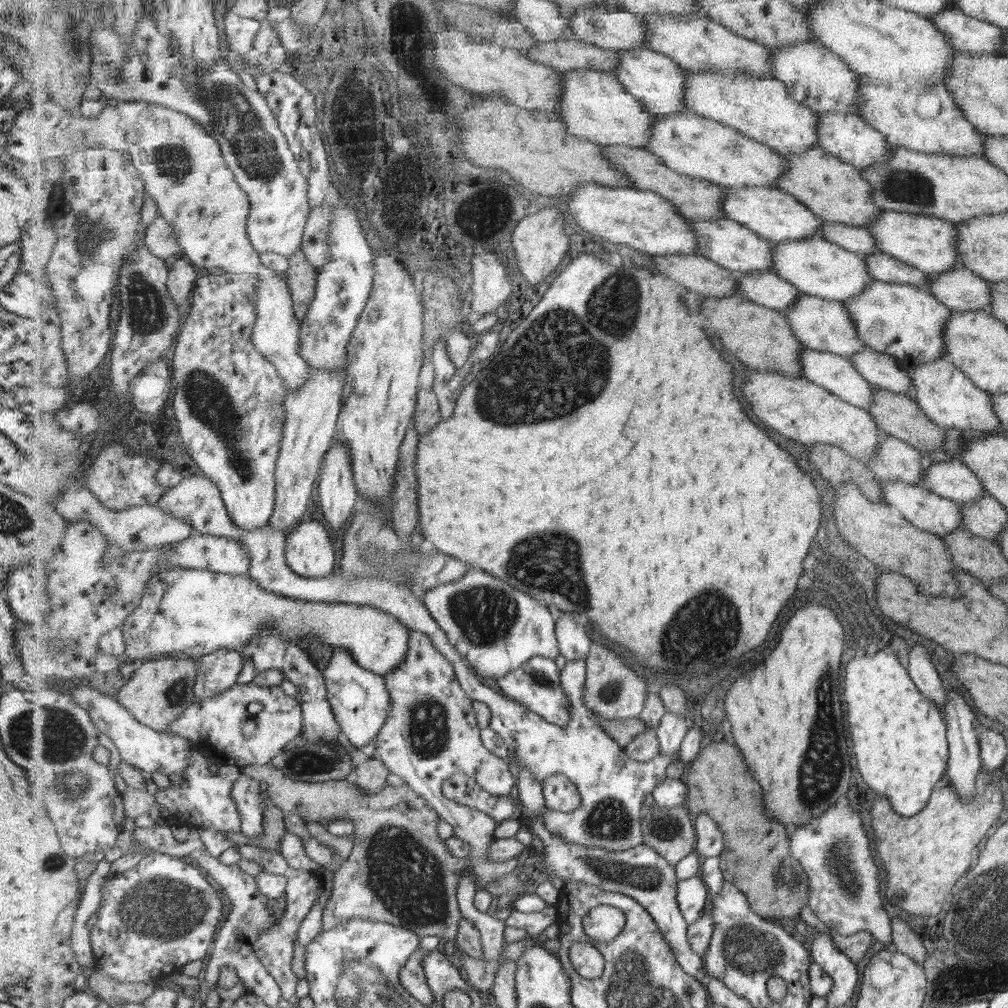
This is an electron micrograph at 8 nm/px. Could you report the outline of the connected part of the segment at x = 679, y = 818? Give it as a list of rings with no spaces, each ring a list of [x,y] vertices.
[[[654,802],[643,810],[642,829],[645,843],[673,866],[696,851],[695,819],[685,805],[669,810]]]

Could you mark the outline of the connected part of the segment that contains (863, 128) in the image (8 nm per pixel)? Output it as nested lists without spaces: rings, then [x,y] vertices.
[[[819,112],[818,115],[820,116],[818,144],[822,149],[839,157],[841,161],[863,170],[877,163],[883,163],[885,158],[888,158],[888,150],[892,150],[893,144],[889,144],[884,134],[863,117],[840,112]]]

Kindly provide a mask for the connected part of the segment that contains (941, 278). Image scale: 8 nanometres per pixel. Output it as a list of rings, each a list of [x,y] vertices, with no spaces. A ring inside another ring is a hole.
[[[956,267],[948,272],[930,275],[929,294],[941,301],[951,312],[983,310],[992,304],[989,282],[969,269]]]

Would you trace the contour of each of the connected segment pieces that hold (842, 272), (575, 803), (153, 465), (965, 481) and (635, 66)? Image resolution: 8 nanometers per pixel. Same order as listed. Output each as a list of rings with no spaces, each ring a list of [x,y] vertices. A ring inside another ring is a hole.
[[[823,236],[776,244],[774,261],[773,271],[780,277],[792,282],[804,294],[825,300],[846,302],[865,292],[868,284],[876,280],[868,269],[868,260],[864,255],[828,241]]]
[[[564,774],[550,776],[543,785],[547,808],[572,813],[581,806],[582,796],[578,786]]]
[[[113,444],[109,448],[103,448],[93,465],[83,472],[80,482],[98,496],[107,508],[112,508],[115,512],[132,506],[157,505],[168,490],[156,479],[157,471],[162,466],[159,460],[143,456],[141,452],[130,456],[125,453],[122,444]]]
[[[959,459],[948,462],[926,461],[928,462],[920,480],[921,486],[928,491],[959,504],[975,503],[977,499],[986,496],[980,480]]]
[[[649,48],[625,50],[620,52],[620,65],[613,73],[625,85],[625,88],[640,98],[646,108],[654,114],[671,114],[687,110],[686,90],[688,76],[686,69],[670,56]]]

